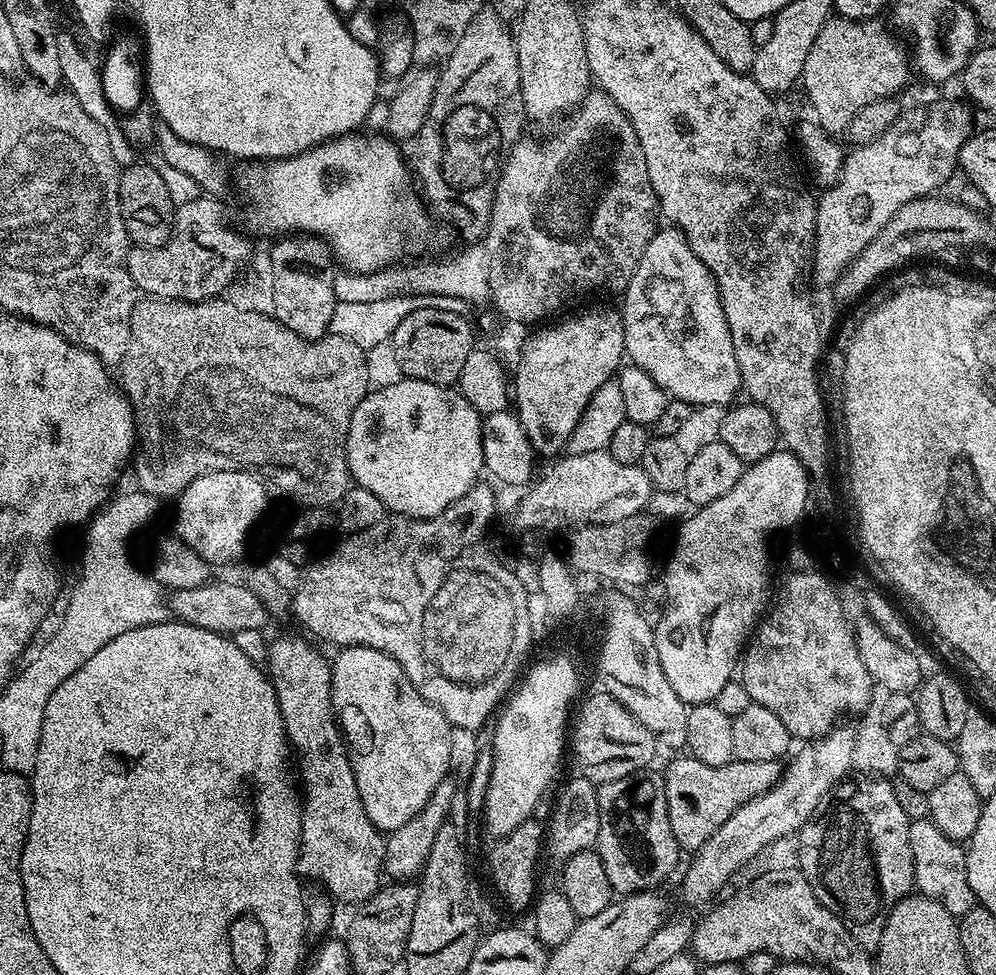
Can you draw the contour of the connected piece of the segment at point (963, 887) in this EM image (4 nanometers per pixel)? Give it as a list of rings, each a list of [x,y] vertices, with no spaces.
[[[913,820],[910,823],[910,854],[914,862],[915,891],[921,896],[946,906],[957,918],[977,907],[974,890],[970,890],[970,878],[966,874],[966,852],[957,841],[946,838],[932,820]]]

